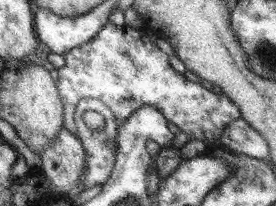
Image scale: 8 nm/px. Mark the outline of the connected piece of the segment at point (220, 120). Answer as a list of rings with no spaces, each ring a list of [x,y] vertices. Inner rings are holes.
[[[105,24],[86,44],[80,45],[70,52],[63,54],[65,65],[56,70],[57,86],[64,105],[64,128],[76,135],[74,113],[76,105],[85,98],[95,98],[107,104],[117,119],[124,121],[134,111],[144,105],[156,107],[167,121],[171,121],[185,131],[189,139],[199,139],[206,145],[219,141],[220,135],[230,121],[241,118],[239,108],[224,94],[215,94],[210,86],[198,81],[189,74],[181,75],[169,64],[169,56],[155,42],[149,39],[144,29],[130,26]]]

